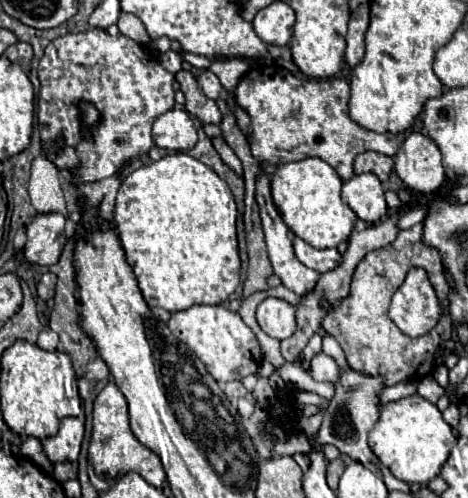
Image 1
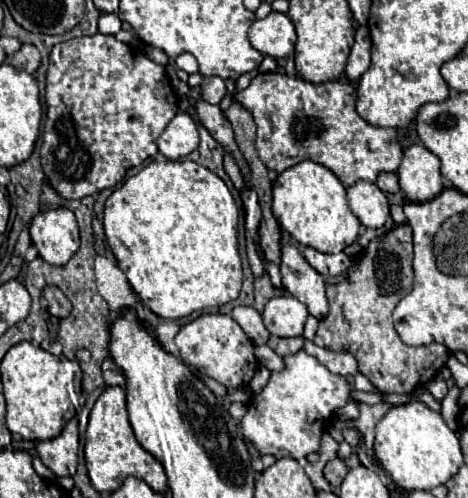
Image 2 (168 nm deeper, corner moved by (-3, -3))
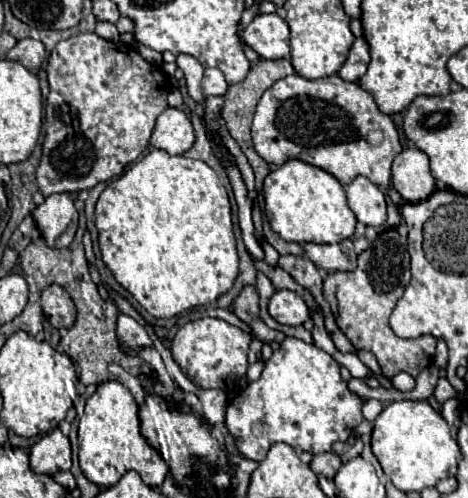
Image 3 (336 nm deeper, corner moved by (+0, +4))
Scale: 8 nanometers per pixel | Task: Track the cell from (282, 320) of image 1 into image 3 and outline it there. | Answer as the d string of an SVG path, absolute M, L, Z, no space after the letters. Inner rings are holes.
M276 290L268 304L270 316L286 326L300 326L310 318L310 310L304 300L292 290Z

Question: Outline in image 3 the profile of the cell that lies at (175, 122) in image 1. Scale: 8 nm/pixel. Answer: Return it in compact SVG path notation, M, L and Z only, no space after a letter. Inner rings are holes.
M178 108L164 110L156 120L150 144L170 154L184 154L194 144L194 130L188 116Z

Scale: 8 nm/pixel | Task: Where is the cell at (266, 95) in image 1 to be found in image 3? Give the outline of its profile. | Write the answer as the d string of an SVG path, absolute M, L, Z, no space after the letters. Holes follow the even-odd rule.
M298 74L286 76L278 82L274 82L260 98L252 122L252 142L256 152L268 162L282 166L286 160L302 160L312 166L318 166L332 174L342 184L350 184L356 176L366 176L370 182L386 188L390 184L390 166L394 156L402 150L400 138L396 132L394 122L390 116L382 114L372 98L370 92L362 90L356 82L344 82L338 74L320 78L320 80L308 80ZM370 130L384 130L384 148L372 146L366 136Z

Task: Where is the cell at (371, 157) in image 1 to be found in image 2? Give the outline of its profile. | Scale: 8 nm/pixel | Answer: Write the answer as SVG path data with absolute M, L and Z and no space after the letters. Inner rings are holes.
M381 173L377 177L377 185L385 193L397 193L399 191L399 183L397 183L397 175L395 173Z

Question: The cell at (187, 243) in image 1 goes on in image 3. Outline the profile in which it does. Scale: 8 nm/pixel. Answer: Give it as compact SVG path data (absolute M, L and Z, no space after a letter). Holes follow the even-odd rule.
M150 150L142 160L138 160L130 170L126 170L118 180L112 180L106 190L100 194L96 202L96 228L100 232L100 252L104 264L112 270L114 278L120 282L122 288L126 288L138 304L154 318L174 318L176 314L214 302L218 296L228 292L236 280L238 274L238 254L236 254L236 238L232 230L232 218L230 218L230 200L226 188L220 184L216 172L202 160L192 160L184 156L170 156L166 150Z

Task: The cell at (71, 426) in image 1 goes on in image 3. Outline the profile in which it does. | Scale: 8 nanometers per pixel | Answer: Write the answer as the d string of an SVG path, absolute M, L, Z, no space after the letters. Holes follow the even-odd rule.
M58 428L30 448L30 470L36 474L54 476L56 472L70 470L70 464L70 440Z

